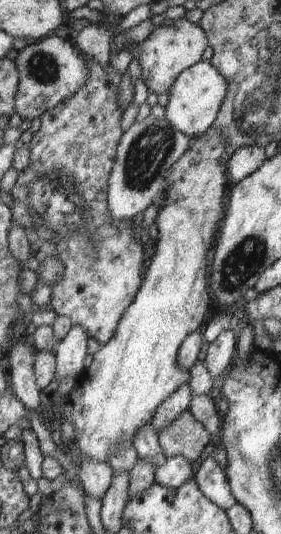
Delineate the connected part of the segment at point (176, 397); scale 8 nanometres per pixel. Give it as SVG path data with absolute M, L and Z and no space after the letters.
M189 383L181 384L170 396L163 400L153 412L151 423L157 430L162 430L185 410L189 410L193 392Z

